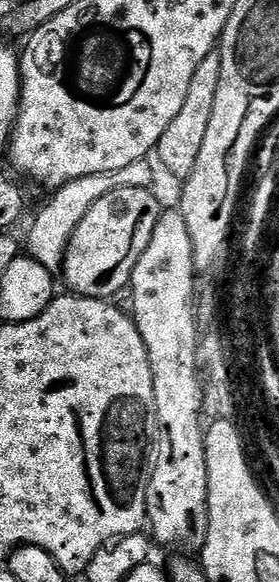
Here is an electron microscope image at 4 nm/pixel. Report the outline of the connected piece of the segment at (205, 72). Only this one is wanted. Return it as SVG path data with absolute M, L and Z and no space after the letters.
M219 52L206 55L202 63L198 63L198 71L194 71L190 79L190 87L186 91L186 103L182 103L182 111L166 127L162 139L156 144L155 156L160 156L164 169L172 177L186 179L190 171L194 171L194 163L202 152L202 143L206 139L206 130L210 124L210 114L214 111L214 95L218 95L218 82L222 75L222 59Z

